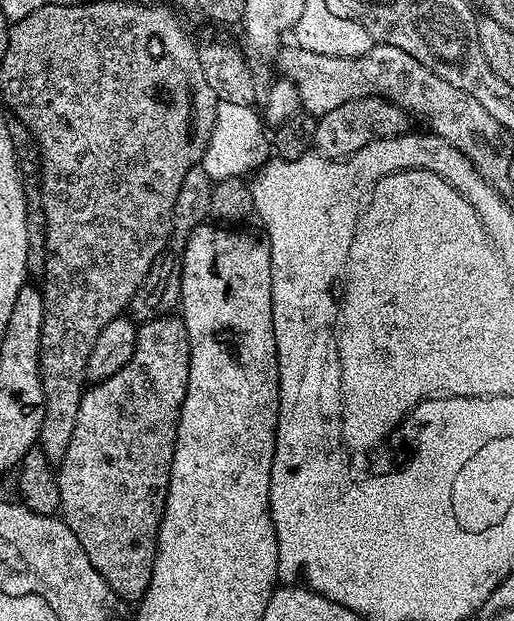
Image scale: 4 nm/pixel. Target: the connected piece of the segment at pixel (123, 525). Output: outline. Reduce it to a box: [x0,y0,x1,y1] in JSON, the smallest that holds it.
[57,315,191,603]

